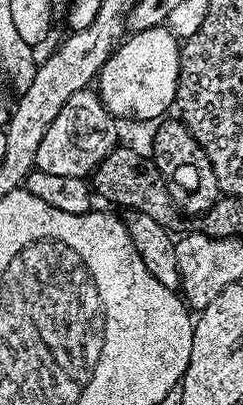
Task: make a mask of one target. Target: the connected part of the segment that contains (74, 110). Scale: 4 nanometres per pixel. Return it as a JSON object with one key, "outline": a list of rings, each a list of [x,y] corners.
{"outline":[[[87,88],[76,92],[74,96],[69,97],[68,102],[60,109],[60,114],[51,123],[51,126],[44,134],[40,142],[39,150],[35,156],[35,167],[44,172],[52,172],[52,176],[76,176],[77,178],[86,178],[93,175],[94,170],[108,156],[115,146],[119,145],[118,126],[110,109],[102,103],[102,96],[97,89]]]}

